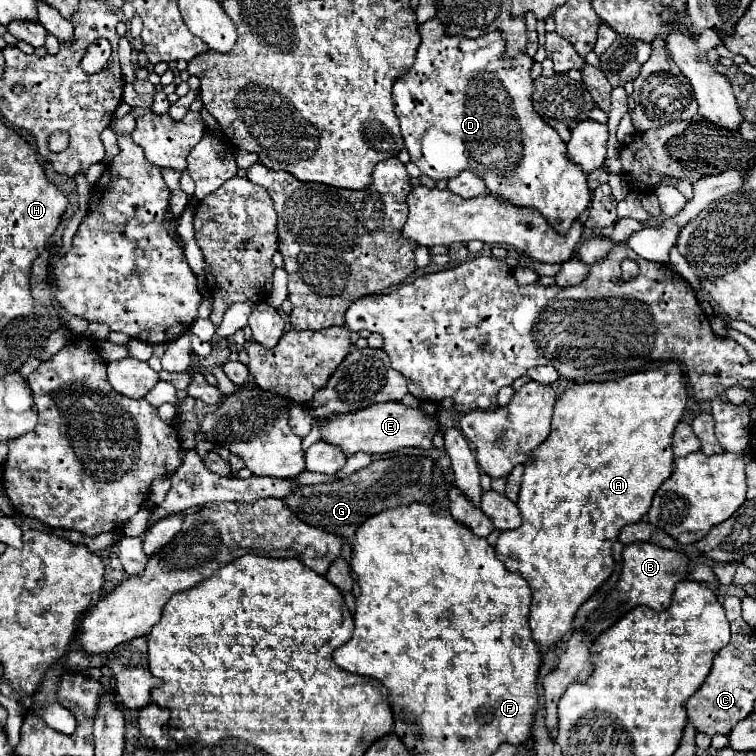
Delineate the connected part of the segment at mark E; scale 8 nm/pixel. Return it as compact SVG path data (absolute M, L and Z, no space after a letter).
M401 402L371 404L363 410L347 412L347 414L333 412L319 422L321 440L335 444L347 456L351 456L355 452L385 454L385 452L393 452L393 450L399 450L399 448L405 448L405 446L417 446L417 448L429 450L429 448L433 448L431 438L433 438L433 432L437 428L439 428L437 418L429 418L419 408L409 408Z

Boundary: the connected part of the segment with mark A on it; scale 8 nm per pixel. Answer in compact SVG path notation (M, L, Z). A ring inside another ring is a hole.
M675 362L661 364L657 368L649 368L649 370L643 370L643 372L625 376L625 378L609 380L609 382L583 382L583 384L575 384L573 388L565 390L557 398L553 420L551 420L551 434L549 434L549 438L543 444L539 444L533 450L531 458L525 464L525 474L523 474L521 492L519 492L519 500L517 500L517 508L521 510L523 524L519 528L515 528L515 530L503 530L501 536L499 536L499 540L497 540L497 546L495 546L495 552L497 552L499 560L509 570L521 572L521 576L529 582L529 586L533 590L529 626L531 626L531 632L533 632L533 640L539 646L547 646L547 650L555 648L557 642L561 642L563 636L573 630L573 620L575 620L575 614L581 608L581 604L611 576L613 566L615 566L611 548L619 540L619 530L623 526L627 526L627 524L639 522L647 514L655 490L673 472L673 460L675 460L675 456L673 456L673 450L671 450L671 436L673 436L673 430L675 430L675 426L677 426L683 410L685 410L685 404L687 404L687 390L685 390L685 382L683 382L683 376L681 376L681 368Z

